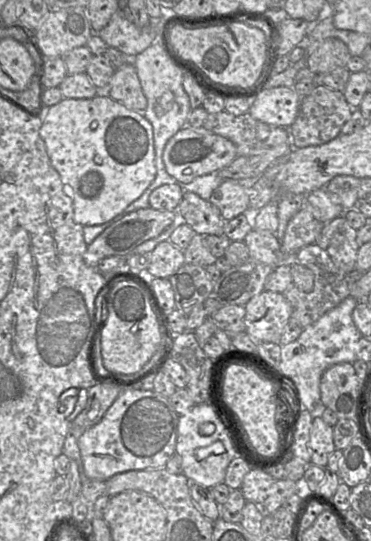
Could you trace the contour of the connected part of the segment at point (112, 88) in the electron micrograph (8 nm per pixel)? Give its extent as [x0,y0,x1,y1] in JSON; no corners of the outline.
[109,63,147,111]

